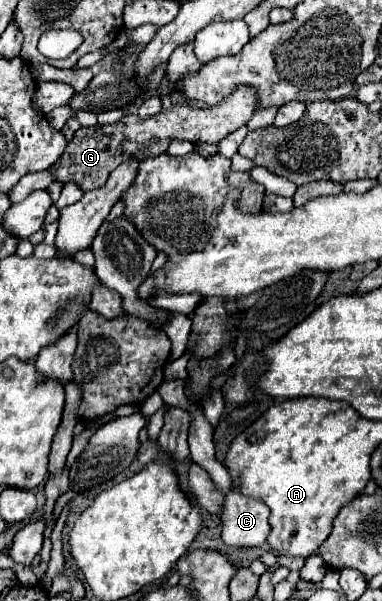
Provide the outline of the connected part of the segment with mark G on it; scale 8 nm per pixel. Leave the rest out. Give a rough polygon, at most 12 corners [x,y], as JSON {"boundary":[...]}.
{"boundary":[[250,86],[212,108],[80,128],[50,166],[88,192],[168,140],[218,144],[258,110]]}

